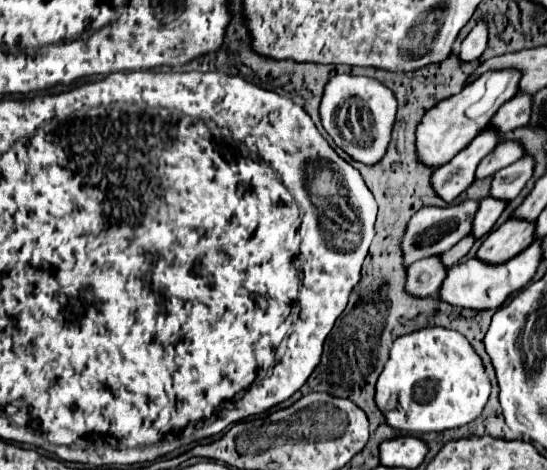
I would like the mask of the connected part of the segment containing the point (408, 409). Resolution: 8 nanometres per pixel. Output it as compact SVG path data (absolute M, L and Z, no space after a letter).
M435 328L417 330L409 336L401 336L393 342L391 358L387 360L375 388L375 404L385 416L385 424L393 430L423 434L423 432L443 432L447 428L457 428L475 420L491 394L491 382L481 364L481 358L473 352L467 338L455 330Z

